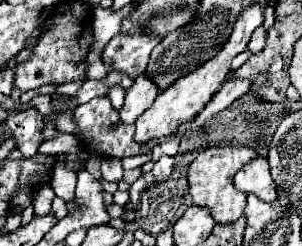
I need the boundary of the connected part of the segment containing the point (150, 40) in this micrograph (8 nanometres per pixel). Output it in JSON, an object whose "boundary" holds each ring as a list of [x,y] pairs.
{"boundary":[[[113,36],[103,50],[103,64],[109,70],[137,78],[145,72],[151,50],[161,42],[157,36]]]}

